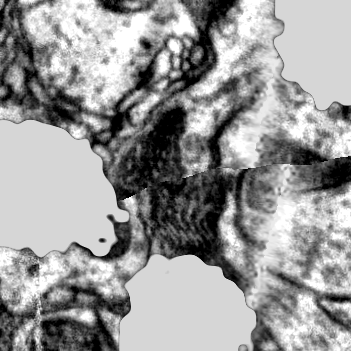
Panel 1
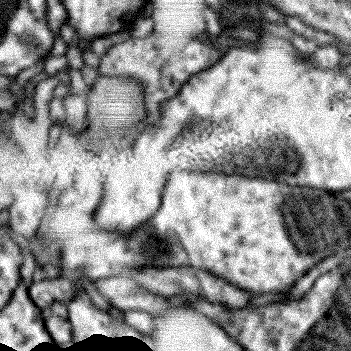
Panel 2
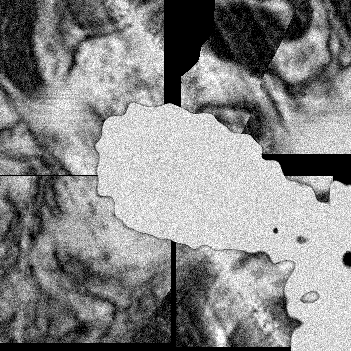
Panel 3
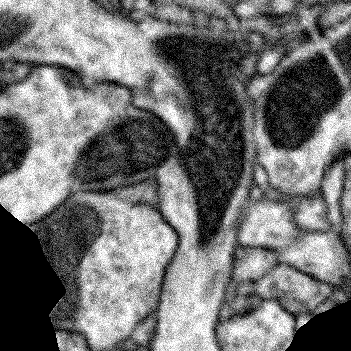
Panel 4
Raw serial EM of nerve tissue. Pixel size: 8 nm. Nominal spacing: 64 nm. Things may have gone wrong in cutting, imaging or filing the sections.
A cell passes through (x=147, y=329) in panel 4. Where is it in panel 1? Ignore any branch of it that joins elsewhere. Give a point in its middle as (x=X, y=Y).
(x=346, y=311)

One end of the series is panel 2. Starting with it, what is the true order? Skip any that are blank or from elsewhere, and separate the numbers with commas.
2, 1, 3, 4

